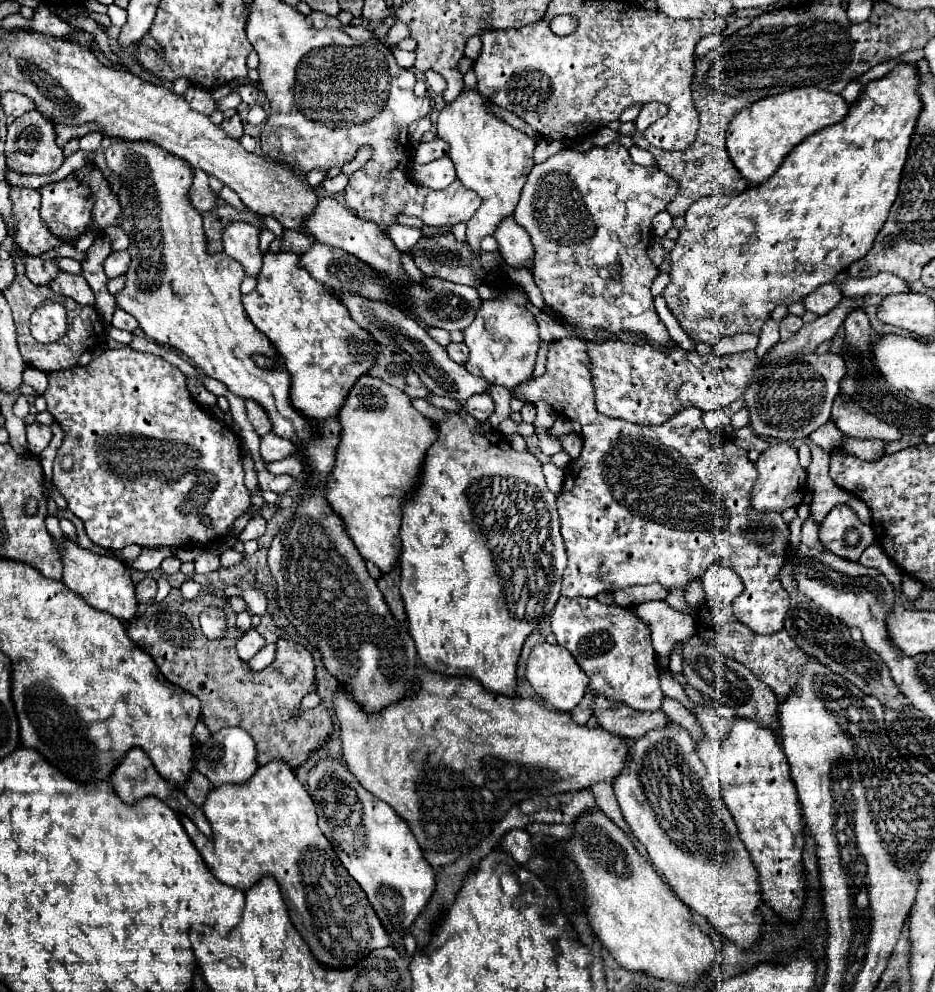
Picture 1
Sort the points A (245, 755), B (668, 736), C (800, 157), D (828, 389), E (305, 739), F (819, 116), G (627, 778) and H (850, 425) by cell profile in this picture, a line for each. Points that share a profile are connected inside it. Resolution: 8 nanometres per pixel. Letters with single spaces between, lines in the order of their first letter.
A
B G
C
D
E
F
H

